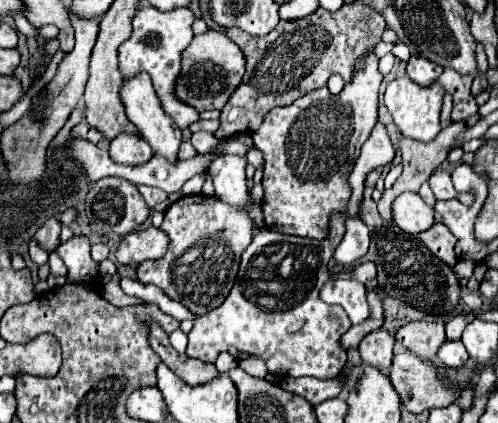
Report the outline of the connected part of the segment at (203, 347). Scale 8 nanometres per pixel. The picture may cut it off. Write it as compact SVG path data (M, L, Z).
M378 120L350 174L352 194L346 214L332 216L330 236L324 240L310 240L280 234L268 228L260 230L242 254L238 278L228 298L216 310L196 316L194 328L188 334L186 354L202 362L214 362L220 352L228 352L236 360L256 356L262 358L268 366L268 372L276 376L286 374L294 378L334 378L346 364L346 350L340 344L340 336L350 328L350 320L342 307L324 304L318 292L322 284L330 280L328 262L344 238L346 218L359 217L366 174L376 166L390 164L394 156L396 150L390 142L386 126Z

